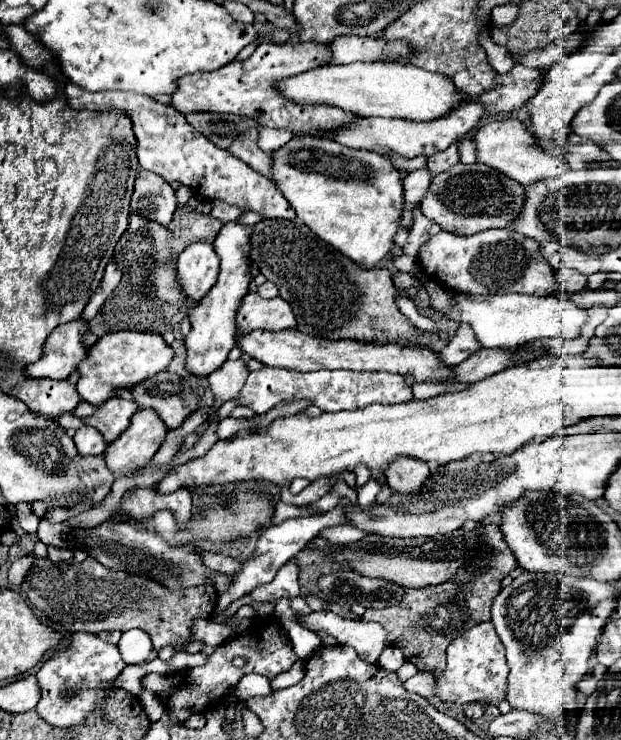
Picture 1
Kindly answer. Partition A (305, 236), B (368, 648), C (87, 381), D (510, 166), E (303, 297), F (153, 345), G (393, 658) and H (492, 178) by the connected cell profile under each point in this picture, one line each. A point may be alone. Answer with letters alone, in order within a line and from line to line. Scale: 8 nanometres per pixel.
A E
B
C F
D
G
H

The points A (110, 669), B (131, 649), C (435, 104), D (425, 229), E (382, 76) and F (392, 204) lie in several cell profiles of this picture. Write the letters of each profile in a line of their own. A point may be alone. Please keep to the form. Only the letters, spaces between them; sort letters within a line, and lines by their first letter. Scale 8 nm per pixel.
A
B
C E
D
F

